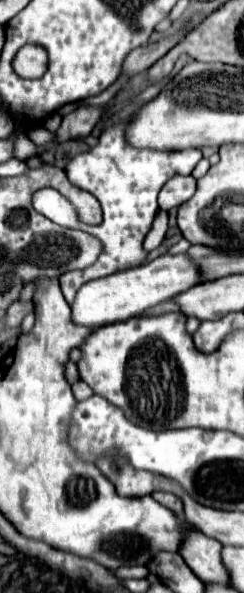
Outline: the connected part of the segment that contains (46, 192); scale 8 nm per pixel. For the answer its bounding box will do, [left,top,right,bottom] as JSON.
[32,119,202,303]

